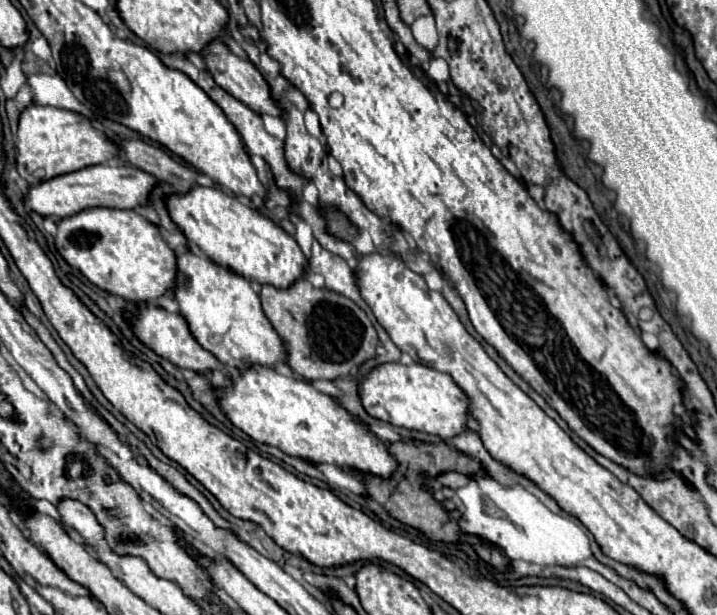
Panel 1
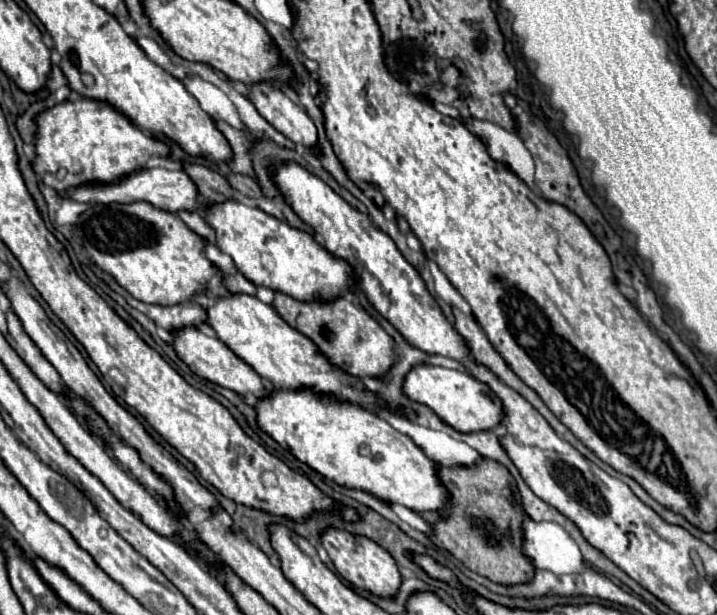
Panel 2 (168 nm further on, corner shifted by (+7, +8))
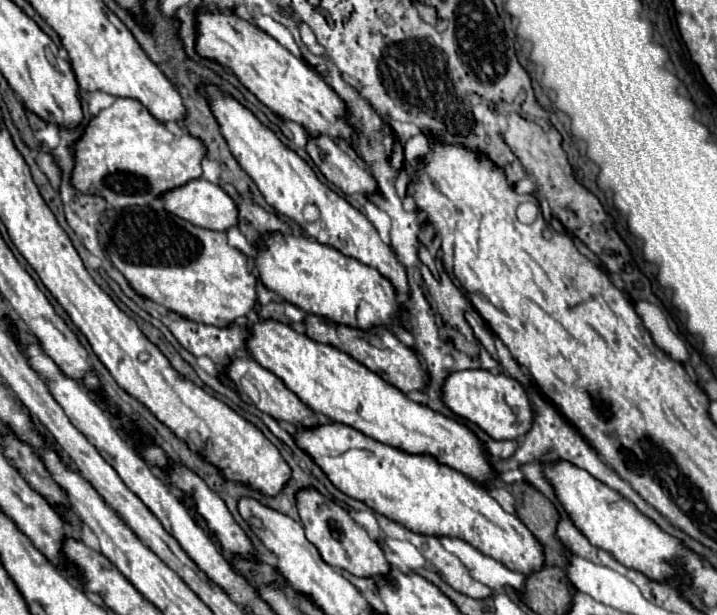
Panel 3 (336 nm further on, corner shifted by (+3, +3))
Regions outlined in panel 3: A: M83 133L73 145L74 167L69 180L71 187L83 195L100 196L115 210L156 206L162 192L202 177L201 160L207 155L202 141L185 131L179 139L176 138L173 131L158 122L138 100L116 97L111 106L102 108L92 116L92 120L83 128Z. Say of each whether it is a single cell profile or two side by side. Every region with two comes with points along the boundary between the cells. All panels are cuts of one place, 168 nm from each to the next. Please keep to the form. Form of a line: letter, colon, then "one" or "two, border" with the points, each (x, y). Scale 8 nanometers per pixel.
A: one

